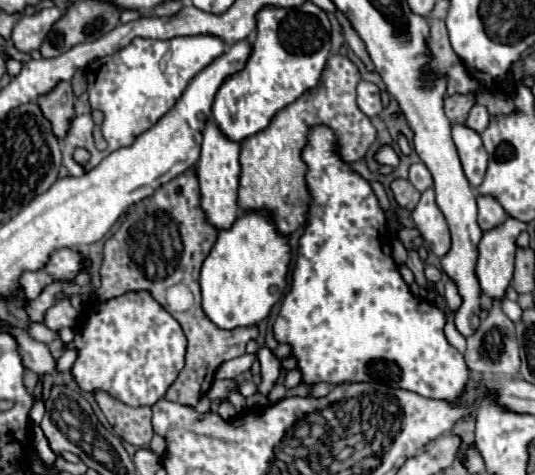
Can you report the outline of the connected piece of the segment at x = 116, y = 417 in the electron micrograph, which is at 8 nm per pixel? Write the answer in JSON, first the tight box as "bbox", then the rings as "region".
{"bbox":[95,392,153,448],"region":[[[95,392],[95,400],[117,436],[121,436],[123,440],[127,440],[137,448],[143,448],[151,442],[153,428],[151,428],[149,408],[125,406],[123,402],[111,398],[105,392]]]}

